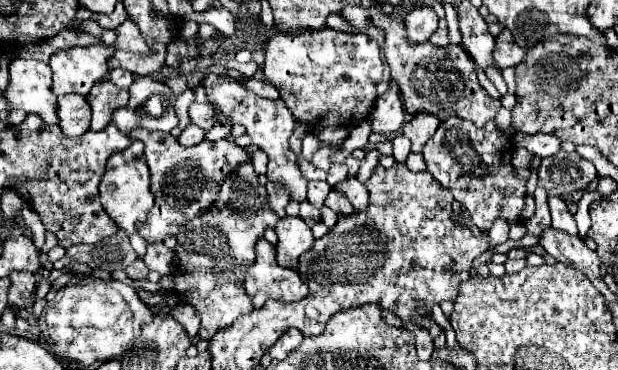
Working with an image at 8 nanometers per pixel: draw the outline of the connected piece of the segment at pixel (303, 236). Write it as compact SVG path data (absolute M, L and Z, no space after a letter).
M284 216L276 226L278 246L276 260L284 268L298 268L298 260L304 252L308 252L314 244L314 236L310 226L300 216Z

